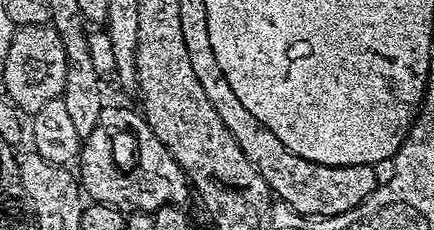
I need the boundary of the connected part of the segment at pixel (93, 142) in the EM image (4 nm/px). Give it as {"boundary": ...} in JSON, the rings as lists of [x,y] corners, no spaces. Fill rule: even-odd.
{"boundary":[[[102,107],[95,130],[84,137],[80,164],[79,184],[84,195],[86,192],[89,198],[102,204],[130,204],[149,214],[162,204],[185,206],[189,192],[191,196],[191,186],[177,159],[159,142],[144,115],[137,110]]]}

